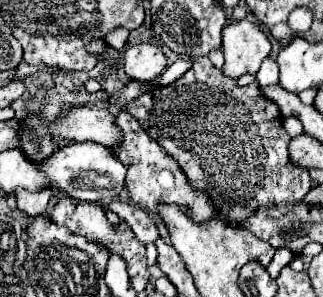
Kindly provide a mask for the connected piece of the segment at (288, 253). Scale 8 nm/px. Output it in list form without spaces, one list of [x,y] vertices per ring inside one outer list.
[[[287,248],[277,249],[270,265],[266,268],[270,277],[275,280],[280,274],[281,269],[289,264],[293,257],[294,254],[291,250]]]

